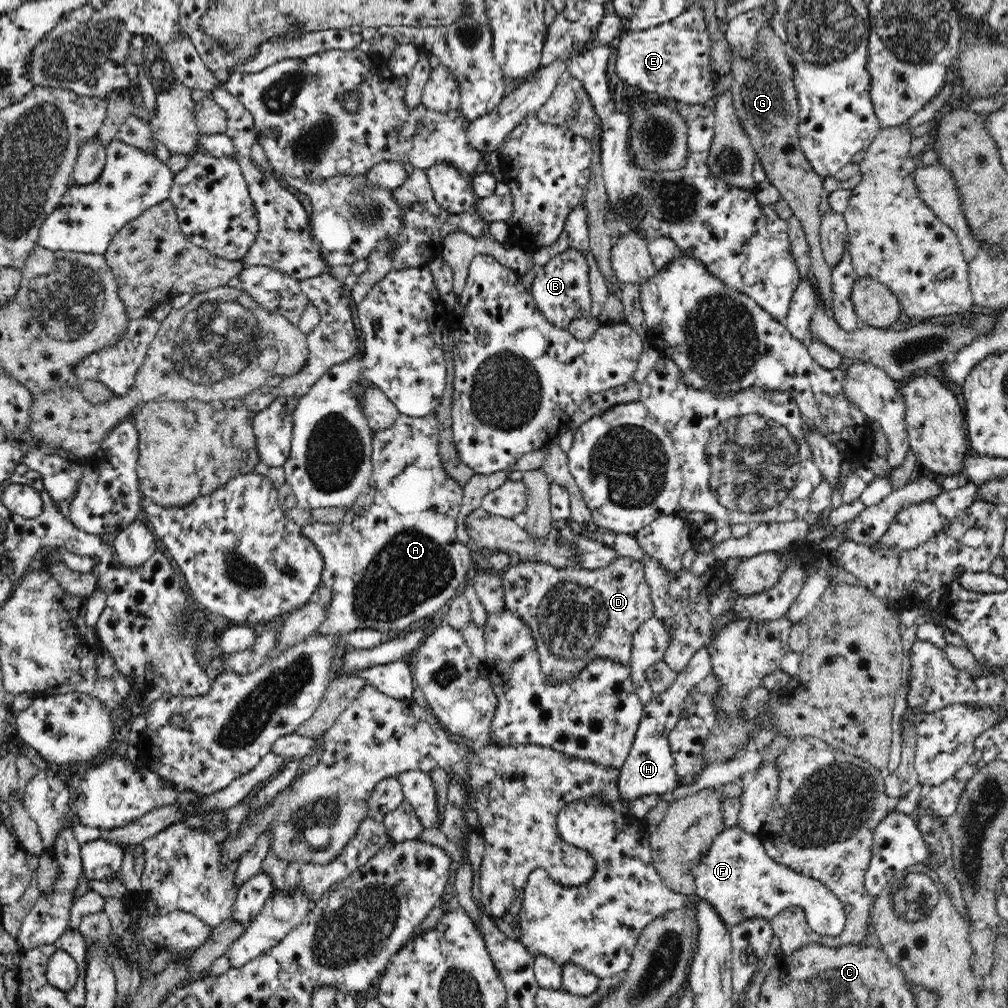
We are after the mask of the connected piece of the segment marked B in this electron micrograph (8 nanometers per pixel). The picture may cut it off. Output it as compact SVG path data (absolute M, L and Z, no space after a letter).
M573 246L566 248L544 267L537 268L529 291L544 318L558 328L568 329L572 320L590 315L592 297L589 287L589 265L585 254Z

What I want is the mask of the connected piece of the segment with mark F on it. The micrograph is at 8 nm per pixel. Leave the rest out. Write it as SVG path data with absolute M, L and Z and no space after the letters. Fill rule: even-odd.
M738 826L726 827L716 834L708 852L704 852L704 856L698 860L693 875L694 898L707 900L729 928L752 916L771 921L778 912L790 906L802 908L808 926L822 937L842 934L847 921L845 906L824 884L789 866L774 862L766 853L760 837Z

